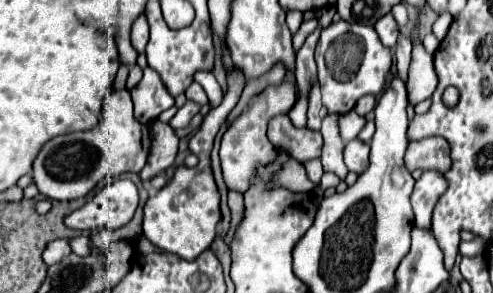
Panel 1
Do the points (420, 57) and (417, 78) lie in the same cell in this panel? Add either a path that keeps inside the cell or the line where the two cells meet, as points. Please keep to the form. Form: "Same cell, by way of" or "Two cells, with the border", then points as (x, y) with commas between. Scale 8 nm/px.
Same cell, by way of (418, 68)

